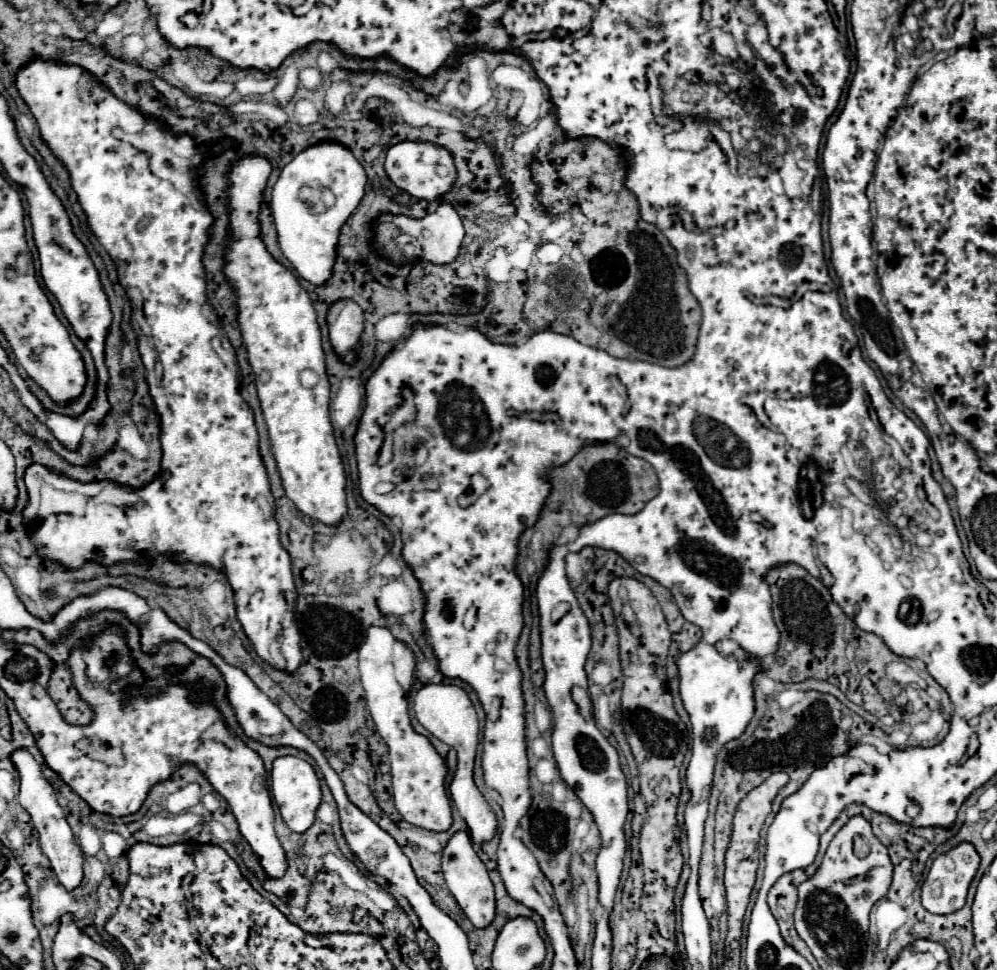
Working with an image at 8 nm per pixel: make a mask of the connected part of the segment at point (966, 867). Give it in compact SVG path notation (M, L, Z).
M961 842L959 846L937 856L933 860L933 866L921 888L921 900L923 900L925 910L929 910L931 914L951 914L951 912L961 910L965 904L965 898L967 898L969 884L979 868L979 862L981 862L981 858L979 858L975 846L969 842Z

